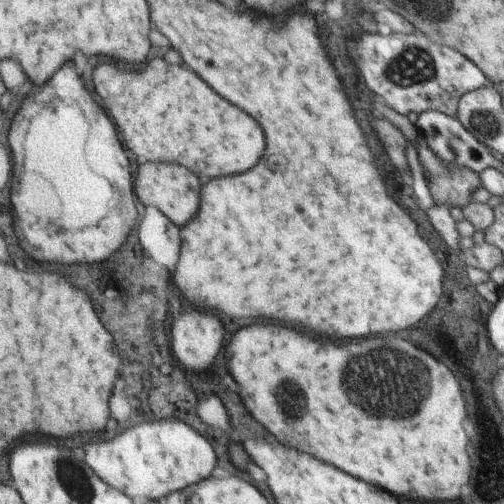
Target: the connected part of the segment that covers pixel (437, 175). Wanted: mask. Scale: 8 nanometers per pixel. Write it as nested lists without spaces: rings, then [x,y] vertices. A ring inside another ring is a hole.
[[[422,138],[417,139],[417,154],[434,206],[446,206],[448,212],[463,211],[474,200],[474,191],[482,187],[478,172],[458,164],[442,163]]]

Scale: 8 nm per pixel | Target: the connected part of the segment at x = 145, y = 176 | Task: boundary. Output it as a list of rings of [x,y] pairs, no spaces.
[[[146,162],[140,164],[138,169],[138,198],[145,207],[146,205],[157,208],[165,214],[175,225],[184,226],[194,214],[198,214],[198,190],[200,190],[200,180],[198,176],[176,164],[154,164]]]

